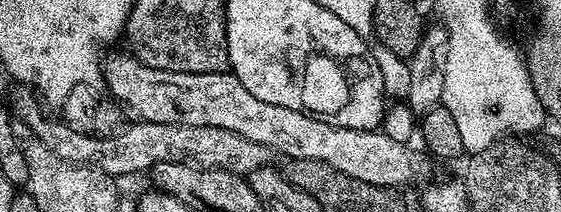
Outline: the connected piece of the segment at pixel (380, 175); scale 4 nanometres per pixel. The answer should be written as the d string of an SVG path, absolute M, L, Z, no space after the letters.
M107 53L102 63L102 78L110 89L109 97L123 107L131 106L141 121L228 128L228 132L236 132L248 140L256 140L256 144L264 144L271 152L278 153L279 150L286 154L287 159L320 160L336 168L336 172L344 172L344 176L364 180L364 184L403 188L413 178L426 178L430 174L431 159L425 153L417 154L412 147L397 142L392 135L382 134L381 129L340 128L311 114L280 108L280 104L264 104L264 100L256 100L256 96L252 96L252 92L248 92L248 88L244 88L244 84L240 84L240 80L229 72L164 72L160 68L148 68L148 64L129 53L113 53Z

